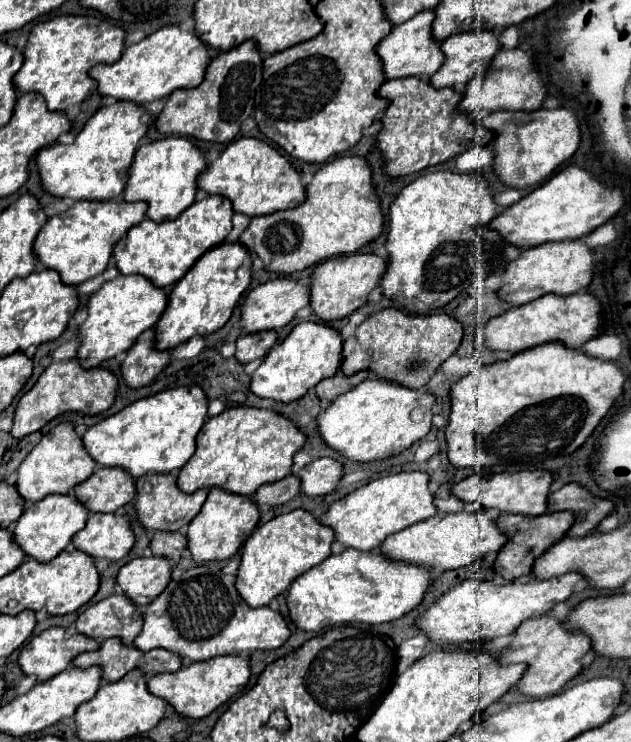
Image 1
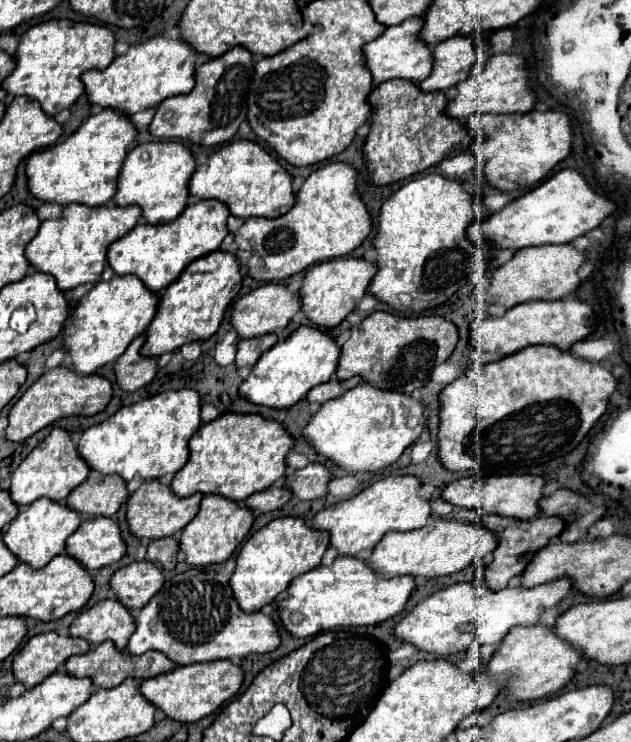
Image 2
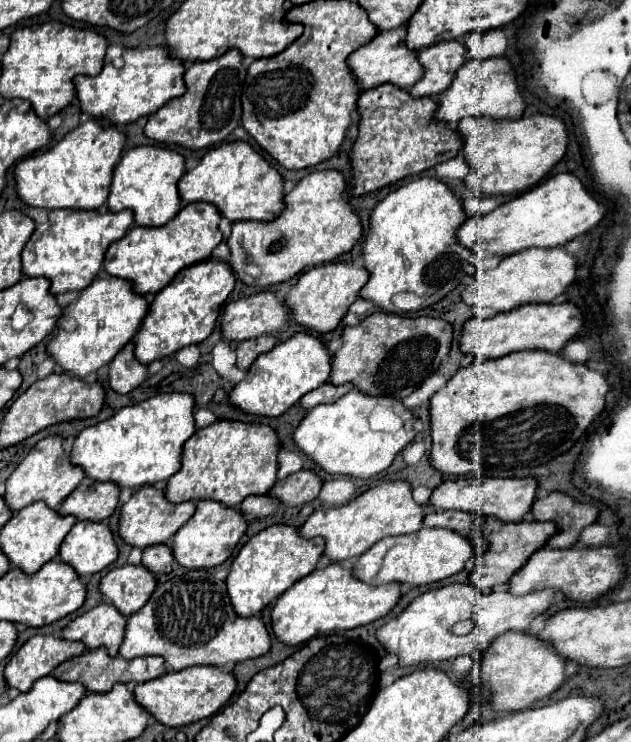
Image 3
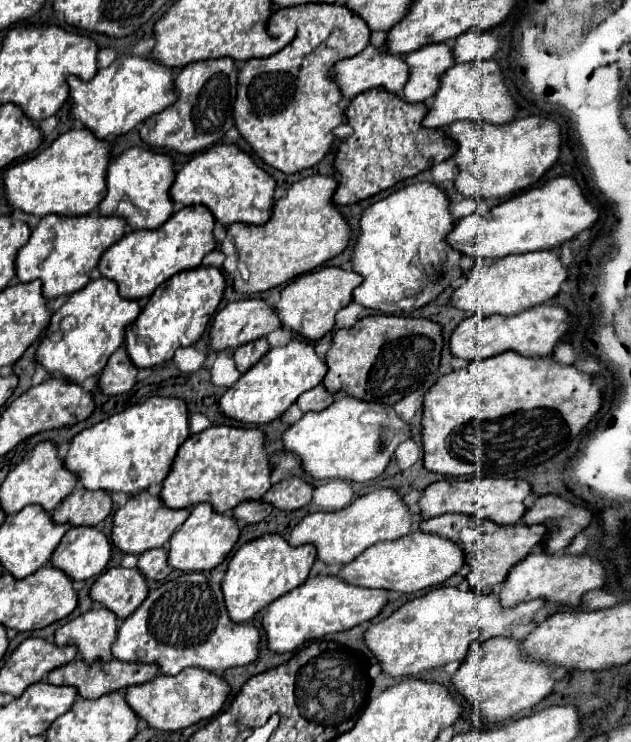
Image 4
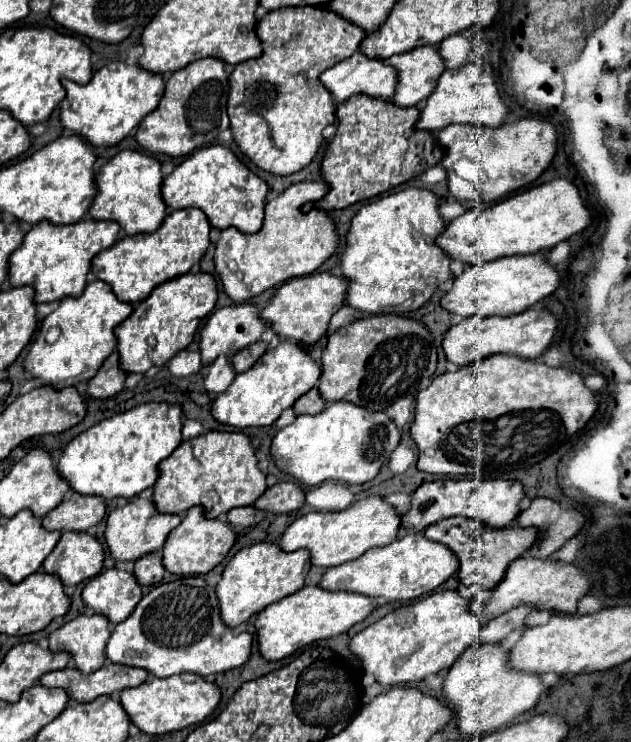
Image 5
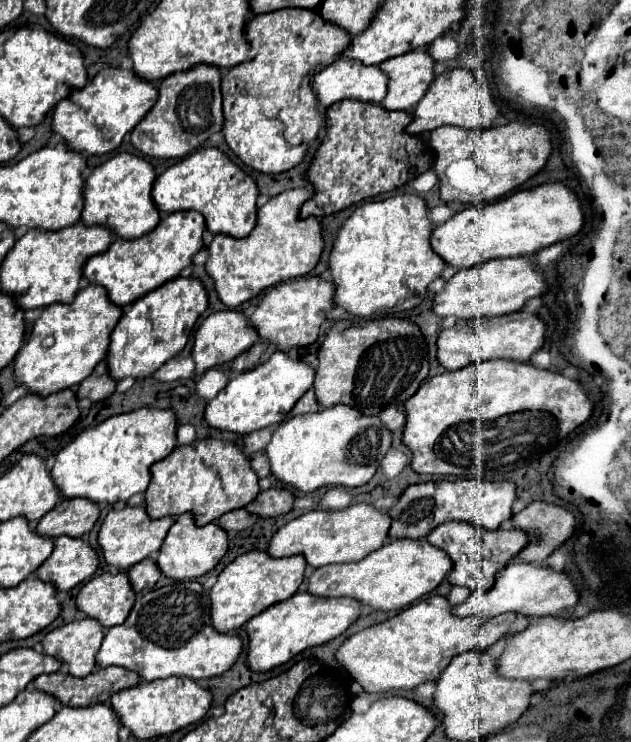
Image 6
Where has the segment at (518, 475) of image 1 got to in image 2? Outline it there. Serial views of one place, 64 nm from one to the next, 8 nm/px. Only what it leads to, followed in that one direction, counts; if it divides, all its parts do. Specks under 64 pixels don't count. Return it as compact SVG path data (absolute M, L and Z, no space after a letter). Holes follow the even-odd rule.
M512 474L512 476L468 476L460 478L452 484L448 484L442 492L442 498L450 504L464 506L464 508L476 508L484 512L496 512L500 516L510 516L518 520L528 520L540 514L540 498L542 498L542 488L546 480L538 474Z

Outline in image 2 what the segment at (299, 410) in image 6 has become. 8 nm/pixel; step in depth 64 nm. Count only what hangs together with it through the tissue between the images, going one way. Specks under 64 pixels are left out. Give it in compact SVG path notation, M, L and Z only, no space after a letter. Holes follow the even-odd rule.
M354 376L354 378L342 380L342 382L336 380L336 378L334 378L334 380L328 380L328 382L324 382L324 384L316 386L316 388L312 388L312 390L308 392L308 400L310 400L310 402L320 402L320 404L324 404L324 402L328 402L328 400L332 400L332 398L344 394L346 390L358 386L360 382L364 382L362 376Z

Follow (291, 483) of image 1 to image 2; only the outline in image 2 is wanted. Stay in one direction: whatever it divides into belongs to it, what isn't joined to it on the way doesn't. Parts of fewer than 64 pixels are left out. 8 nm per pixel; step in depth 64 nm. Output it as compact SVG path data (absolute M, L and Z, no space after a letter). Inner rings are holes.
M276 484L276 486L270 486L268 490L260 490L260 492L252 494L250 498L244 500L244 504L252 510L270 512L270 510L284 506L290 498L292 498L292 490L286 488L284 484Z

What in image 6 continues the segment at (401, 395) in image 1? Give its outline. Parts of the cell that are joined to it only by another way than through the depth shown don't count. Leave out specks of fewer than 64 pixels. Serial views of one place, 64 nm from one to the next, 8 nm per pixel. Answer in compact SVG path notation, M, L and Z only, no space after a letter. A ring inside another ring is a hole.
M336 404L314 414L292 416L274 432L266 456L278 480L302 492L314 492L326 486L364 486L390 446L392 432L386 430L380 416L364 416L356 408Z

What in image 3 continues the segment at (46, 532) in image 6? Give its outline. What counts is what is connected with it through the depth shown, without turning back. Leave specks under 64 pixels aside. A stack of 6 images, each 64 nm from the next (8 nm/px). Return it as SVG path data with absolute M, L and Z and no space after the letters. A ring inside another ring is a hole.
M84 480L60 506L62 514L72 514L76 520L106 520L114 514L120 500L120 490L112 484L88 484Z

